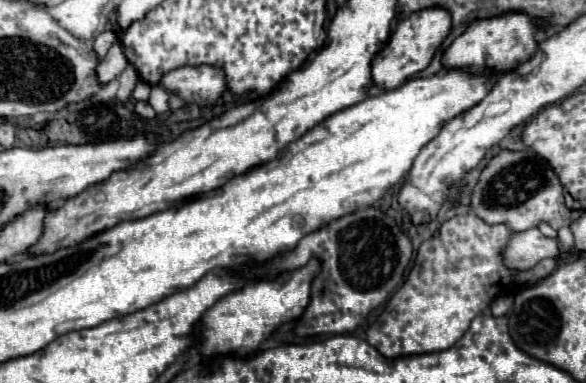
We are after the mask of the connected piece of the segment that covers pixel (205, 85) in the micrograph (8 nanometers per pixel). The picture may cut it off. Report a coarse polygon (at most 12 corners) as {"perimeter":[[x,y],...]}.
{"perimeter":[[184,66],[160,86],[188,104],[208,106],[226,90],[224,72]]}

